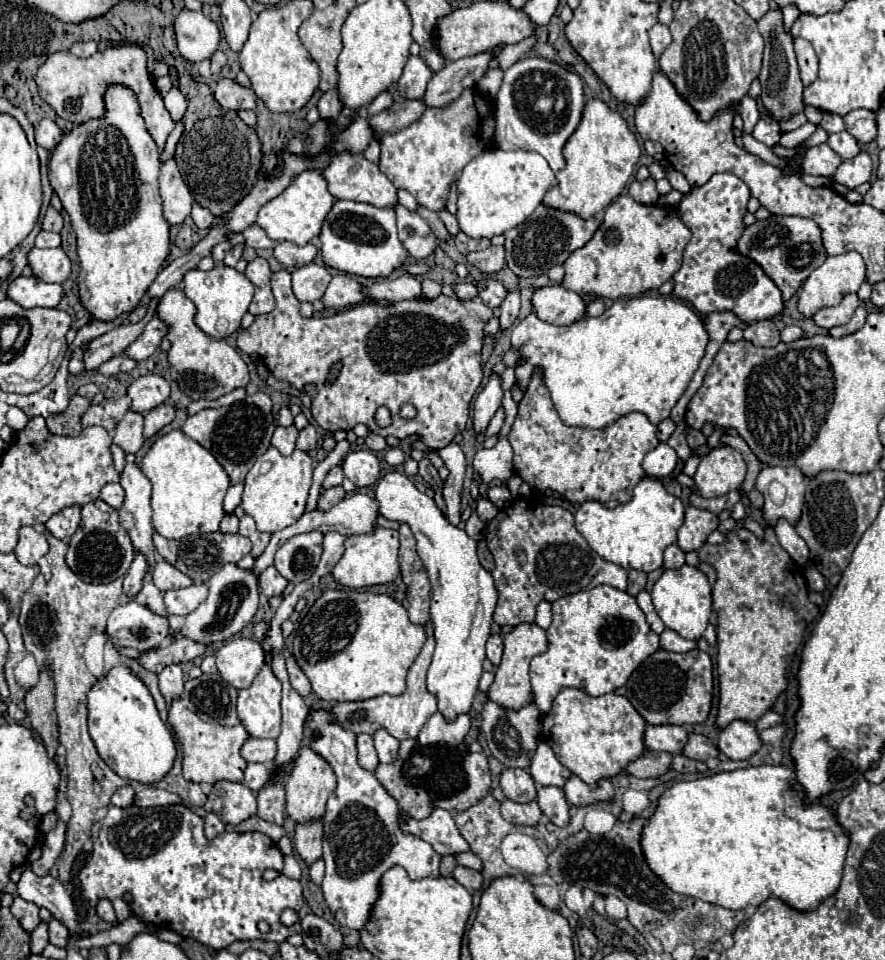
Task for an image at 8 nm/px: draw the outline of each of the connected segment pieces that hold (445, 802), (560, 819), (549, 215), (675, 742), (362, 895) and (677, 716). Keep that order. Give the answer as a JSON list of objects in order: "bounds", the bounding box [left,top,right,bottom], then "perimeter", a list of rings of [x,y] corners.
[{"bounds":[434,754,490,810],"perimeter":[[[466,754],[464,756],[464,770],[468,774],[468,788],[452,798],[434,800],[436,808],[446,810],[466,810],[472,804],[476,804],[480,798],[484,798],[490,790],[490,770],[486,754]]]},{"bounds":[536,786,570,826],"perimeter":[[[556,786],[540,788],[538,796],[536,796],[536,802],[542,808],[542,812],[550,818],[552,824],[568,826],[568,822],[570,822],[570,814],[568,814],[570,806],[566,802],[566,796],[564,796],[562,788],[556,788]]]},{"bounds":[504,204,600,278],"perimeter":[[[540,204],[526,222],[518,224],[516,228],[512,228],[504,234],[508,268],[516,276],[522,276],[522,278],[536,278],[540,274],[546,274],[552,266],[566,262],[566,258],[574,250],[582,248],[594,236],[598,226],[600,226],[600,222],[596,218],[582,220],[580,216],[576,216],[572,212],[560,212],[560,210]]]},{"bounds":[644,726,688,754],"perimeter":[[[648,726],[644,744],[650,750],[680,754],[686,746],[686,738],[688,738],[688,730],[684,726]]]},{"bounds":[306,710,442,930],"perimeter":[[[326,710],[310,712],[306,726],[314,734],[320,736],[320,738],[310,738],[310,748],[332,766],[332,770],[338,778],[338,786],[336,786],[334,794],[328,798],[326,818],[324,818],[324,842],[322,842],[324,856],[322,858],[326,862],[326,874],[324,874],[324,882],[322,882],[322,892],[324,892],[330,912],[342,926],[346,926],[350,930],[362,930],[362,926],[366,926],[366,922],[370,920],[370,910],[374,908],[374,902],[378,900],[378,882],[386,870],[390,870],[392,866],[402,866],[412,880],[420,880],[426,876],[440,878],[440,858],[442,856],[426,840],[422,840],[414,834],[404,834],[400,830],[400,824],[404,822],[404,810],[378,782],[374,772],[360,768],[360,764],[356,760],[356,734],[352,734],[350,730],[344,730],[334,720],[334,716]]]},{"bounds":[626,650,712,724],"perimeter":[[[656,650],[626,682],[626,698],[648,724],[700,724],[708,718],[712,702],[712,660],[706,652],[684,654]]]}]

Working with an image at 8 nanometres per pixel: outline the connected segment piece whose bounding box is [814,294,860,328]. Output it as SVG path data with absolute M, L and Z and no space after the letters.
M846 294L842 298L842 302L838 306L832 308L822 308L814 314L814 322L822 328L834 328L834 326L842 326L846 322L850 322L854 310L858 308L860 300L856 294Z

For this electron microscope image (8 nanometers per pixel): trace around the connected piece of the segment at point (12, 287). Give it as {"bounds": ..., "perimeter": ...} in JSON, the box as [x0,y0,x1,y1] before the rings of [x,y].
{"bounds":[8,276,62,308],"perimeter":[[[34,276],[16,278],[8,284],[8,298],[22,308],[56,308],[62,298],[60,284],[46,284]]]}

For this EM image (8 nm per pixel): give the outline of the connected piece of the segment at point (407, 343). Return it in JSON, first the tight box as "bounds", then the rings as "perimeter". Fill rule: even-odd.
{"bounds":[238,270,492,450],"perimeter":[[[278,270],[272,274],[272,290],[276,296],[276,308],[270,314],[256,316],[254,324],[238,334],[238,348],[242,352],[256,352],[272,376],[280,382],[288,382],[296,390],[314,384],[317,395],[312,404],[314,420],[330,432],[350,430],[356,424],[366,424],[374,434],[406,438],[420,434],[422,442],[430,450],[440,450],[452,442],[452,438],[464,430],[470,414],[470,400],[482,382],[480,350],[484,340],[484,324],[492,318],[492,310],[478,298],[454,300],[438,296],[436,300],[402,300],[388,306],[376,302],[364,302],[356,308],[336,312],[328,318],[304,318],[300,316],[300,302],[290,288],[290,272]],[[412,404],[416,416],[404,420],[400,408]],[[378,406],[388,406],[392,412],[392,426],[380,428],[374,424],[374,412]]]}

